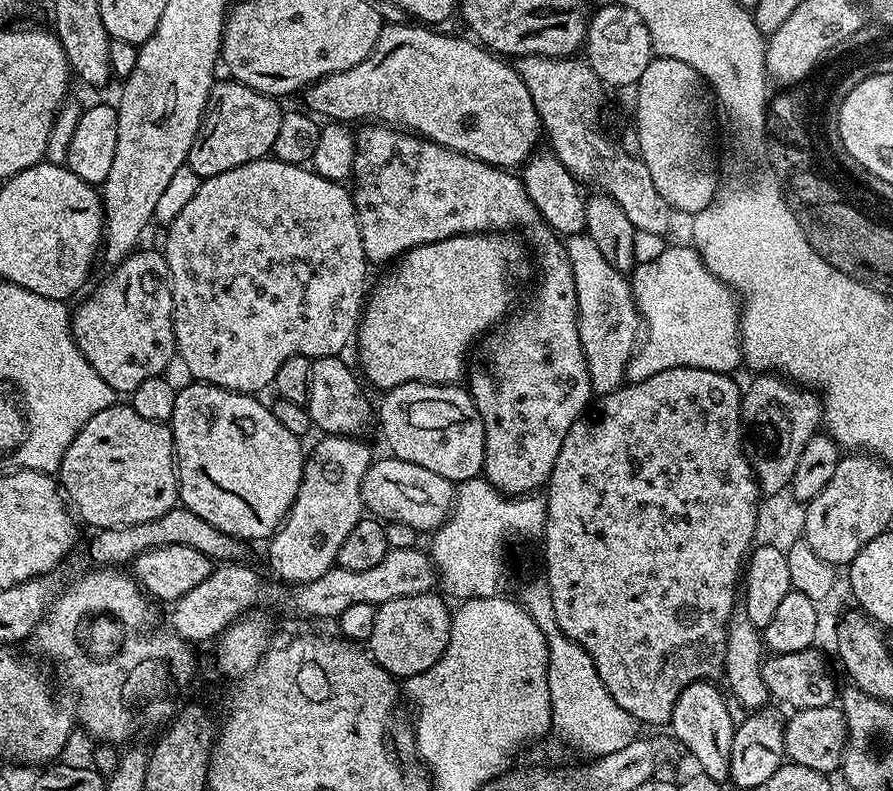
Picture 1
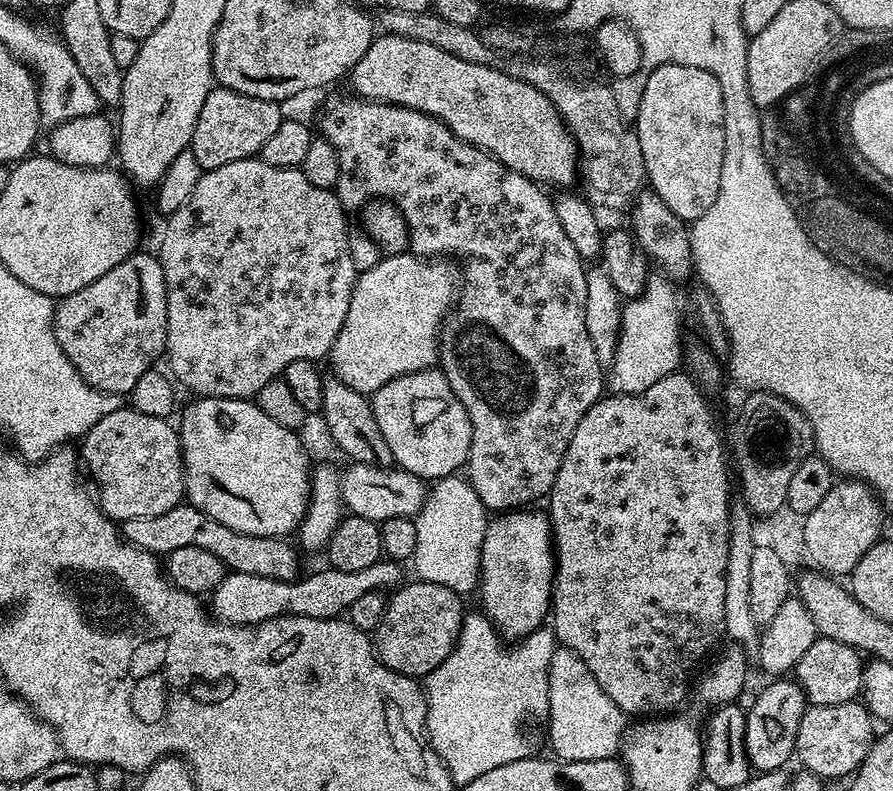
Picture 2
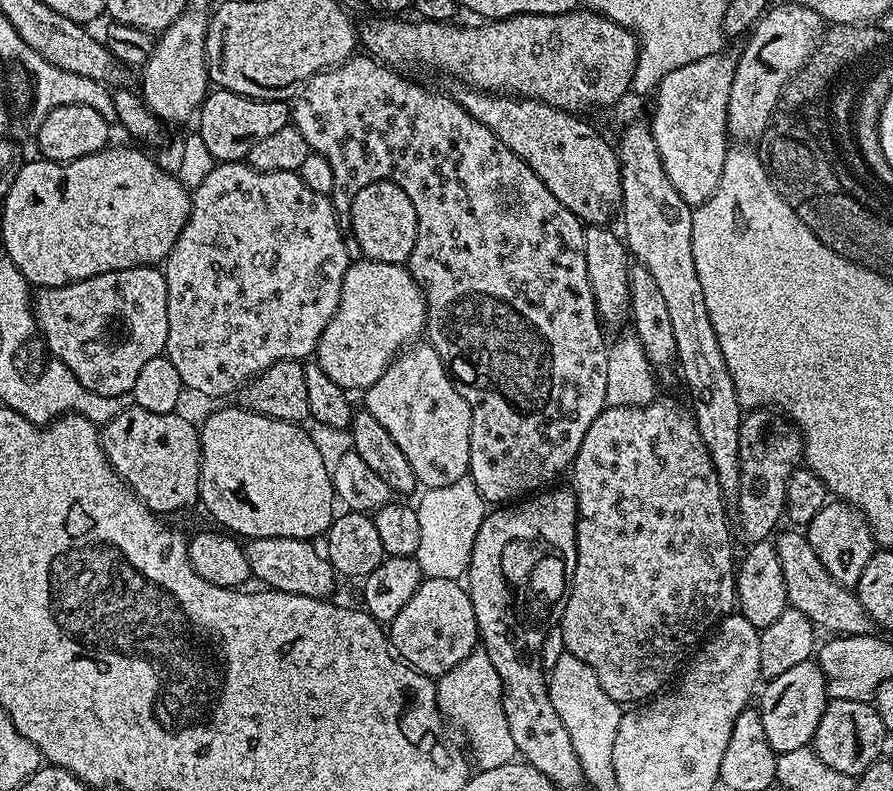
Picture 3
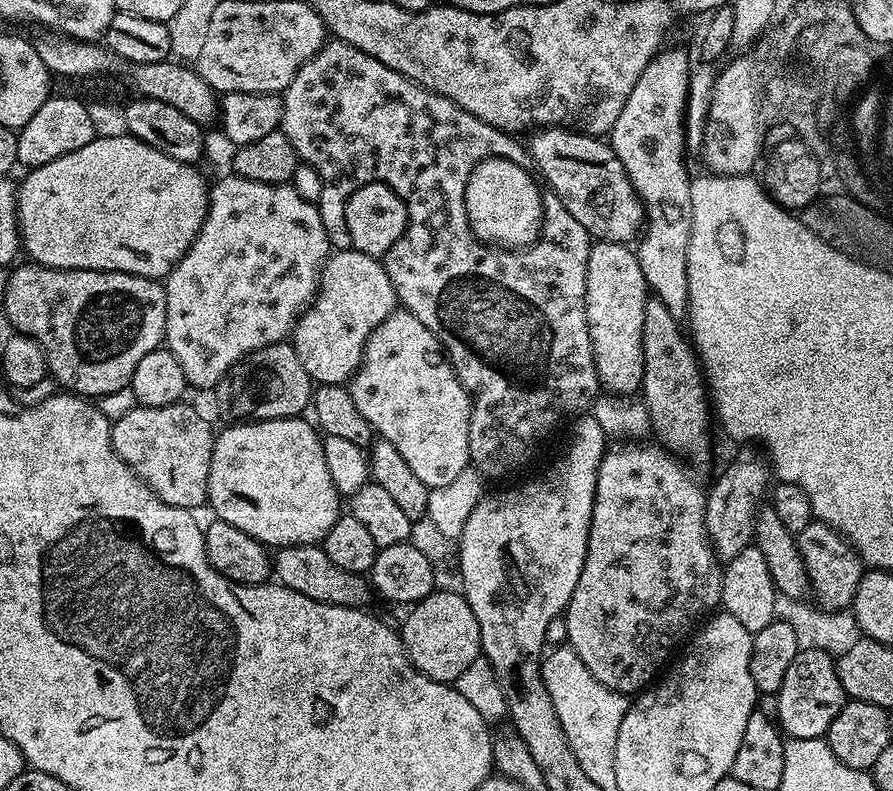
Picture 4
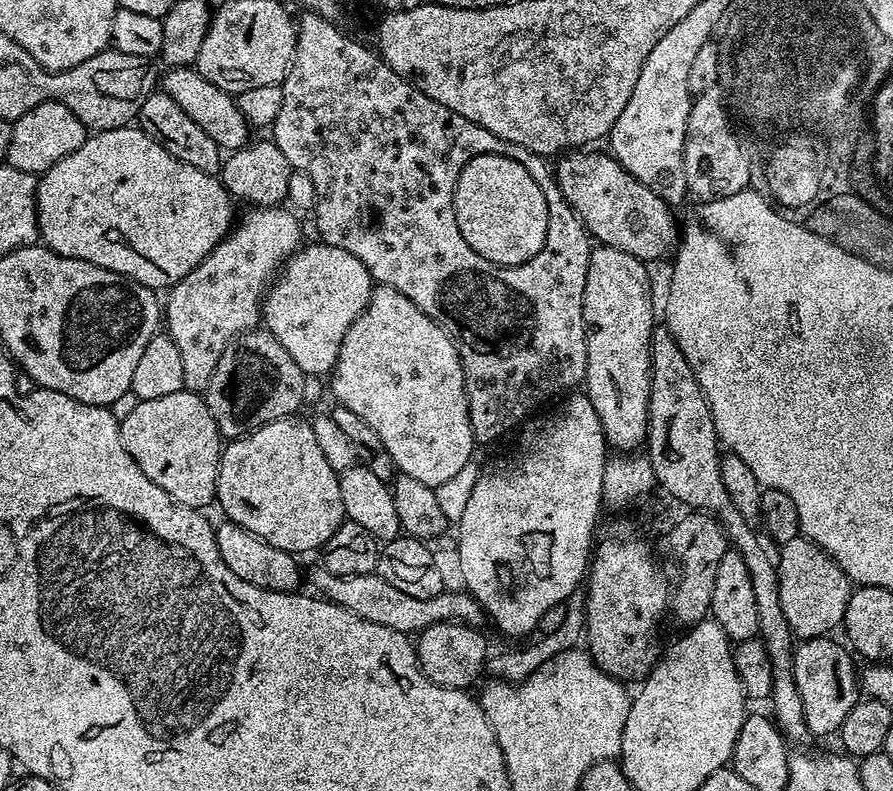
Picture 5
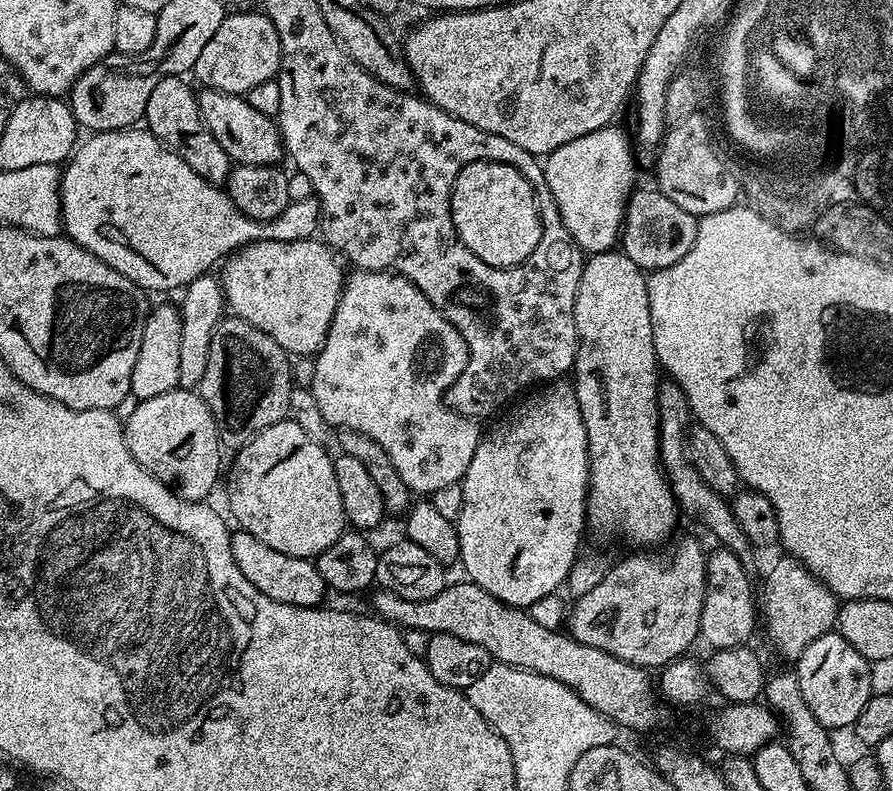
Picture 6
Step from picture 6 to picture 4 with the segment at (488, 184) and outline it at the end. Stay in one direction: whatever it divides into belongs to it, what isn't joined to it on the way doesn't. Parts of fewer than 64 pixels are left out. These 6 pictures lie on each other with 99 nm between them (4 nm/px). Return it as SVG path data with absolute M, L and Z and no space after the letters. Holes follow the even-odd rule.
M500 157L476 164L467 179L464 205L472 233L484 243L509 250L523 250L540 236L543 220L543 191L527 169Z

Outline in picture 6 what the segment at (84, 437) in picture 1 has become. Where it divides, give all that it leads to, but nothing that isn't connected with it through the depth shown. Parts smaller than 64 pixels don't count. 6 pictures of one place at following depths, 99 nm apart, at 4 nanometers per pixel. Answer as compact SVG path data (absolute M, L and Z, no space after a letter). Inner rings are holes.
M179 387L173 392L158 394L158 398L139 401L134 414L130 414L130 418L123 421L123 426L126 446L130 454L151 476L168 485L177 496L181 496L184 500L204 502L209 499L208 495L211 494L212 487L220 476L222 445L214 418L199 391Z

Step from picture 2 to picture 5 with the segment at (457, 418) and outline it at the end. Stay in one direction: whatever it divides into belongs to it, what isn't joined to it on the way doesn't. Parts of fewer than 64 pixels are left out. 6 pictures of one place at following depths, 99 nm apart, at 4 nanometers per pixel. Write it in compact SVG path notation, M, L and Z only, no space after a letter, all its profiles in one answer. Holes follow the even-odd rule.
M373 287L372 298L364 313L352 323L350 330L346 330L346 338L342 340L336 364L330 373L331 380L332 392L336 395L335 403L346 410L354 410L354 414L358 414L362 422L367 422L377 432L378 438L382 438L386 450L392 455L393 465L403 475L418 478L418 482L426 482L426 486L436 489L453 474L458 474L458 470L462 470L462 466L466 466L468 460L473 459L474 441L468 417L468 396L464 393L464 368L460 364L460 349L456 341L446 334L446 330L442 330L442 326L438 326L426 314L422 314L422 310L418 310L418 306L414 306L414 302L410 302L410 298L406 298L406 294L402 294L397 288Z

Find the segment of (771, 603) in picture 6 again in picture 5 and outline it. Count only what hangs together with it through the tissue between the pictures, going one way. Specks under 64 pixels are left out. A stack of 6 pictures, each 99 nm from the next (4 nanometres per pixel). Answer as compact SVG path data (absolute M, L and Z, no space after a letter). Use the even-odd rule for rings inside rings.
M795 536L790 542L779 545L780 556L775 557L778 574L778 598L782 602L782 614L790 626L793 637L801 641L827 637L841 627L850 602L854 585L847 574L805 536Z

